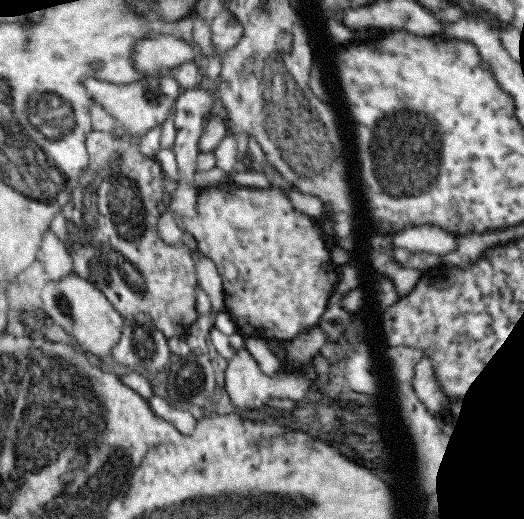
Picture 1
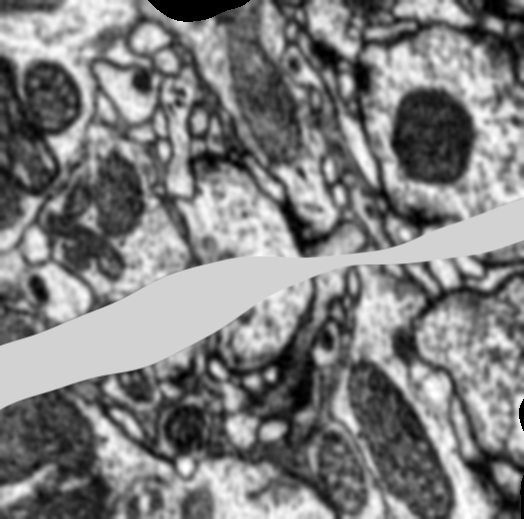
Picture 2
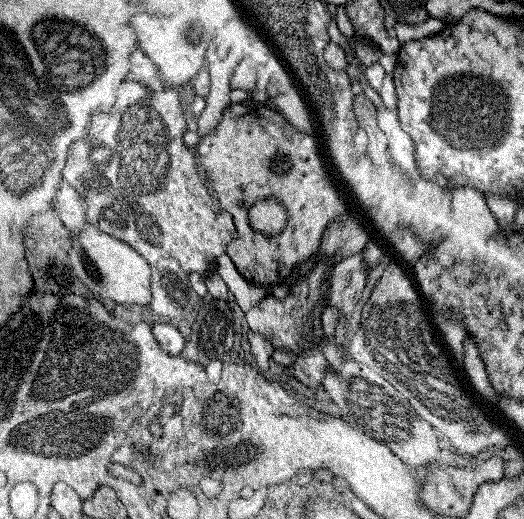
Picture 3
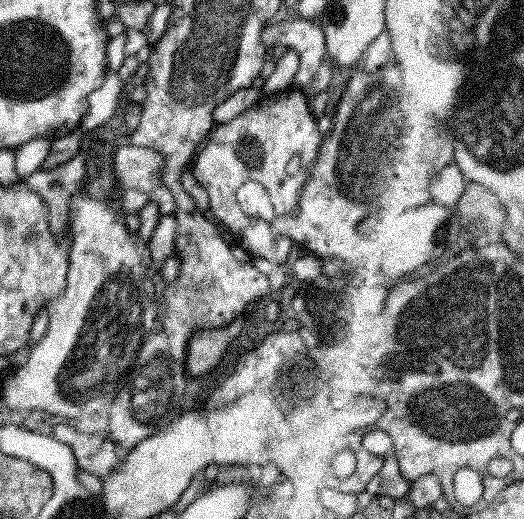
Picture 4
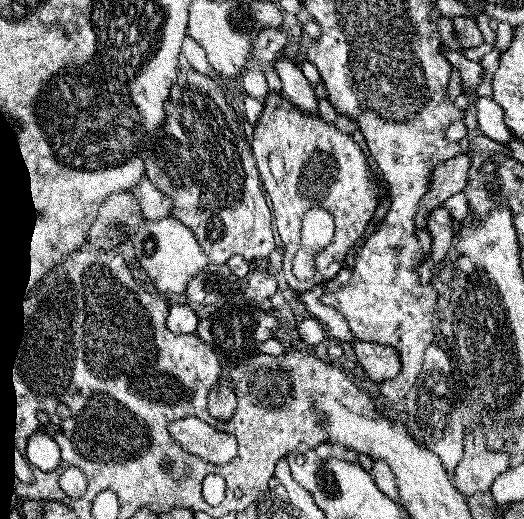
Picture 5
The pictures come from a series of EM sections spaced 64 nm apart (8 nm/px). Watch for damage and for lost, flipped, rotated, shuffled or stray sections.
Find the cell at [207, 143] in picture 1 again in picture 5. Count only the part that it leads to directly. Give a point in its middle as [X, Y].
[295, 88]

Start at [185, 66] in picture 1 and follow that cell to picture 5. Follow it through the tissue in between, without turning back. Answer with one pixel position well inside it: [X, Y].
[267, 15]

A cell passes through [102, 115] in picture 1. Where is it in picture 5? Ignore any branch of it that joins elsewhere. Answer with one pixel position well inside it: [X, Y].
[194, 54]

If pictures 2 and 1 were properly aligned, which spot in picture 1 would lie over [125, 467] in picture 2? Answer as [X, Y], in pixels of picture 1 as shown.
[134, 437]

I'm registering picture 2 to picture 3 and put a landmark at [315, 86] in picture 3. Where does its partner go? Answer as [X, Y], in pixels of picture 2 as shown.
[278, 96]

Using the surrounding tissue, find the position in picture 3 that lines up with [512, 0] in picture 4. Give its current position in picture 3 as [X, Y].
[1, 38]

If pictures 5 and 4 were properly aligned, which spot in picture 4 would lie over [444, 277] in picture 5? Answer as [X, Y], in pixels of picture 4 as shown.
[147, 274]

